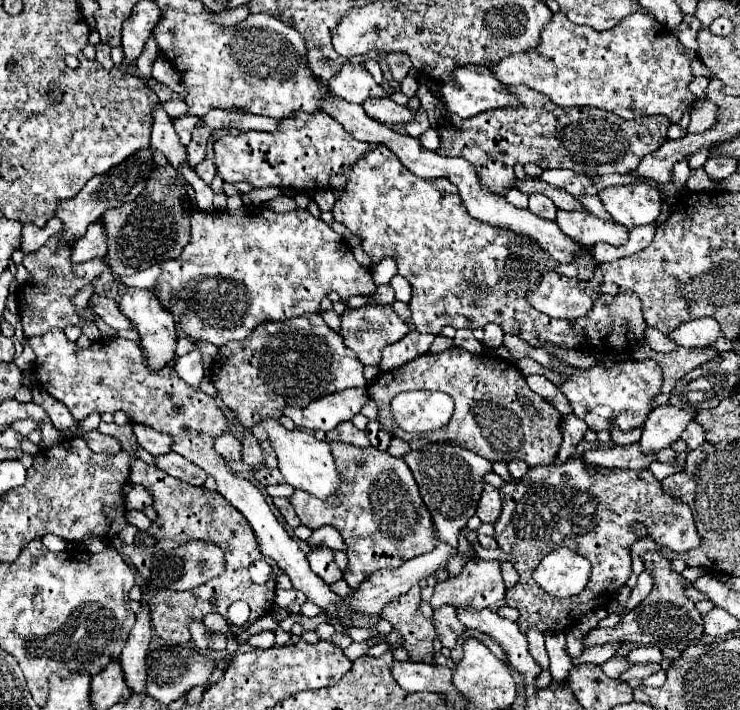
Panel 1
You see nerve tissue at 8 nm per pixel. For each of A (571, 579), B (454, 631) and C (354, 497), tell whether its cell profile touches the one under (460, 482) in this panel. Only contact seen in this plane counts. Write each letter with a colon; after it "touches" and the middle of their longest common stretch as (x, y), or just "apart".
A: apart
B: apart
C: touches (421, 499)

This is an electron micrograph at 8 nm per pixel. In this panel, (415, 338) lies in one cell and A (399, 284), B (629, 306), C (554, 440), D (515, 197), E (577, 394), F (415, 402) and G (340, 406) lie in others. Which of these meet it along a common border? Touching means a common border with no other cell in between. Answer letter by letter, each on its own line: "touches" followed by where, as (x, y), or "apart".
A: apart
B: touches (425, 332)
C: touches (404, 363)
D: apart
E: apart
F: apart
G: apart

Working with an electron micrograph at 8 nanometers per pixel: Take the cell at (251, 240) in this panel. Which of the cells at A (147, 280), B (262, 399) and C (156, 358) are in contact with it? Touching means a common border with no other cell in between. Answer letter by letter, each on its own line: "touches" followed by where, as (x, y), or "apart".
A: touches (158, 277)
B: touches (266, 321)
C: touches (165, 309)

